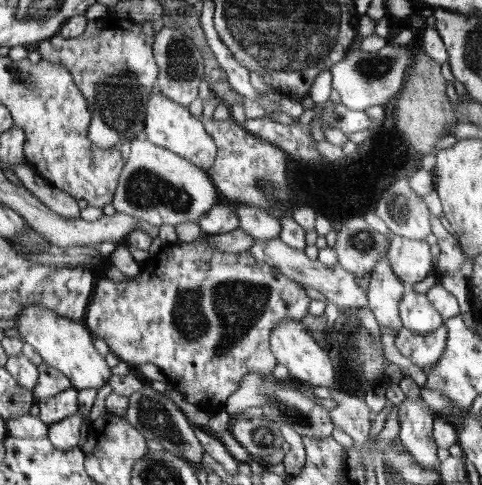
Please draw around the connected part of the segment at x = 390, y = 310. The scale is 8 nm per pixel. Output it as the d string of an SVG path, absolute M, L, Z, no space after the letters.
M382 255L374 269L368 284L367 299L379 326L394 328L398 333L403 324L399 316L400 299L404 296L407 288L392 270L389 260Z

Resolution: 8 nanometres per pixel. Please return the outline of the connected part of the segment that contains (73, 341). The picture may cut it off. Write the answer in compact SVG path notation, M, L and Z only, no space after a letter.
M28 304L16 320L24 344L30 344L44 363L64 374L72 383L72 388L78 391L88 390L102 388L109 383L108 380L113 376L112 369L94 347L92 333L85 327L84 322L81 324L70 318L58 316L42 304Z

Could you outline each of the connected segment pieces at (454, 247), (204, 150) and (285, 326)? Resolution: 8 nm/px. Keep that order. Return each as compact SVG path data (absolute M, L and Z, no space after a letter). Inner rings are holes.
M432 215L430 222L432 222L432 234L436 235L440 246L440 260L434 264L436 270L439 275L445 272L458 271L461 268L460 261L462 260L461 246L458 243L458 239L454 238L444 228L438 217Z
M160 92L151 95L147 107L147 124L145 125L144 138L158 147L178 153L178 156L185 158L203 170L208 170L214 164L214 158L216 158L216 144L210 134L206 132L199 118L194 118L188 107L169 100Z
M282 320L272 333L271 345L274 356L278 357L278 364L288 368L291 379L310 387L324 386L331 390L339 390L335 386L335 372L329 354L318 346L302 320Z

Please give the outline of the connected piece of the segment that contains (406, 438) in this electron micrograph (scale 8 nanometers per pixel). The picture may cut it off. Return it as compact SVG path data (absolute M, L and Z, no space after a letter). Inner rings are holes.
M407 376L398 383L405 400L398 405L399 438L404 448L424 468L437 468L438 447L432 438L433 418L437 413L420 396L421 387Z

